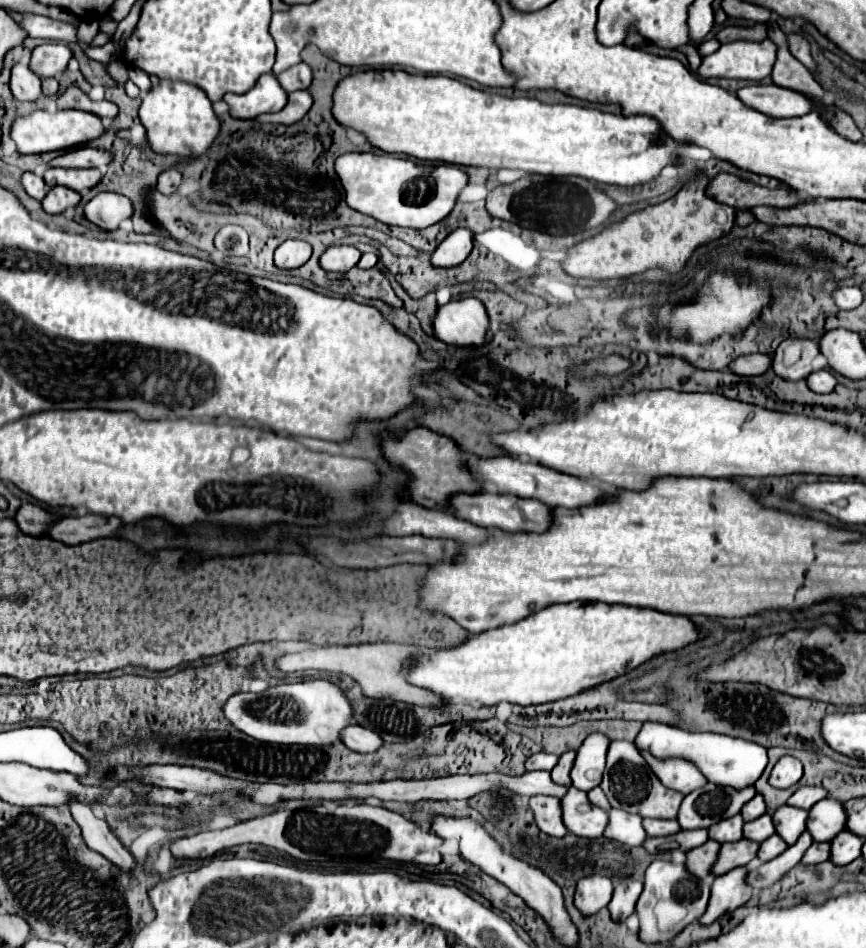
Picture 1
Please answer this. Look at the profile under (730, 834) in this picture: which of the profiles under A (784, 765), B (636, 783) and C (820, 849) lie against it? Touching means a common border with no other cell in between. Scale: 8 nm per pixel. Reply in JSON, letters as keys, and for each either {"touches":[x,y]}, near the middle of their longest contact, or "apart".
{"A":"apart","B":"apart","C":"apart"}

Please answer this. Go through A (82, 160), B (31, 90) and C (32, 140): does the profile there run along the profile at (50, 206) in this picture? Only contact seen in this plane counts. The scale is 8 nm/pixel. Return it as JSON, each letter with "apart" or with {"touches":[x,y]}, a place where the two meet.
{"A":"apart","B":"apart","C":"apart"}

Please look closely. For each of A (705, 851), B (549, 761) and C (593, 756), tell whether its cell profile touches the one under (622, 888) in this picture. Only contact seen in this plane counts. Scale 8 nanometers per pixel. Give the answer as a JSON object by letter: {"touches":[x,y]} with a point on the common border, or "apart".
{"A":"apart","B":"apart","C":"apart"}

